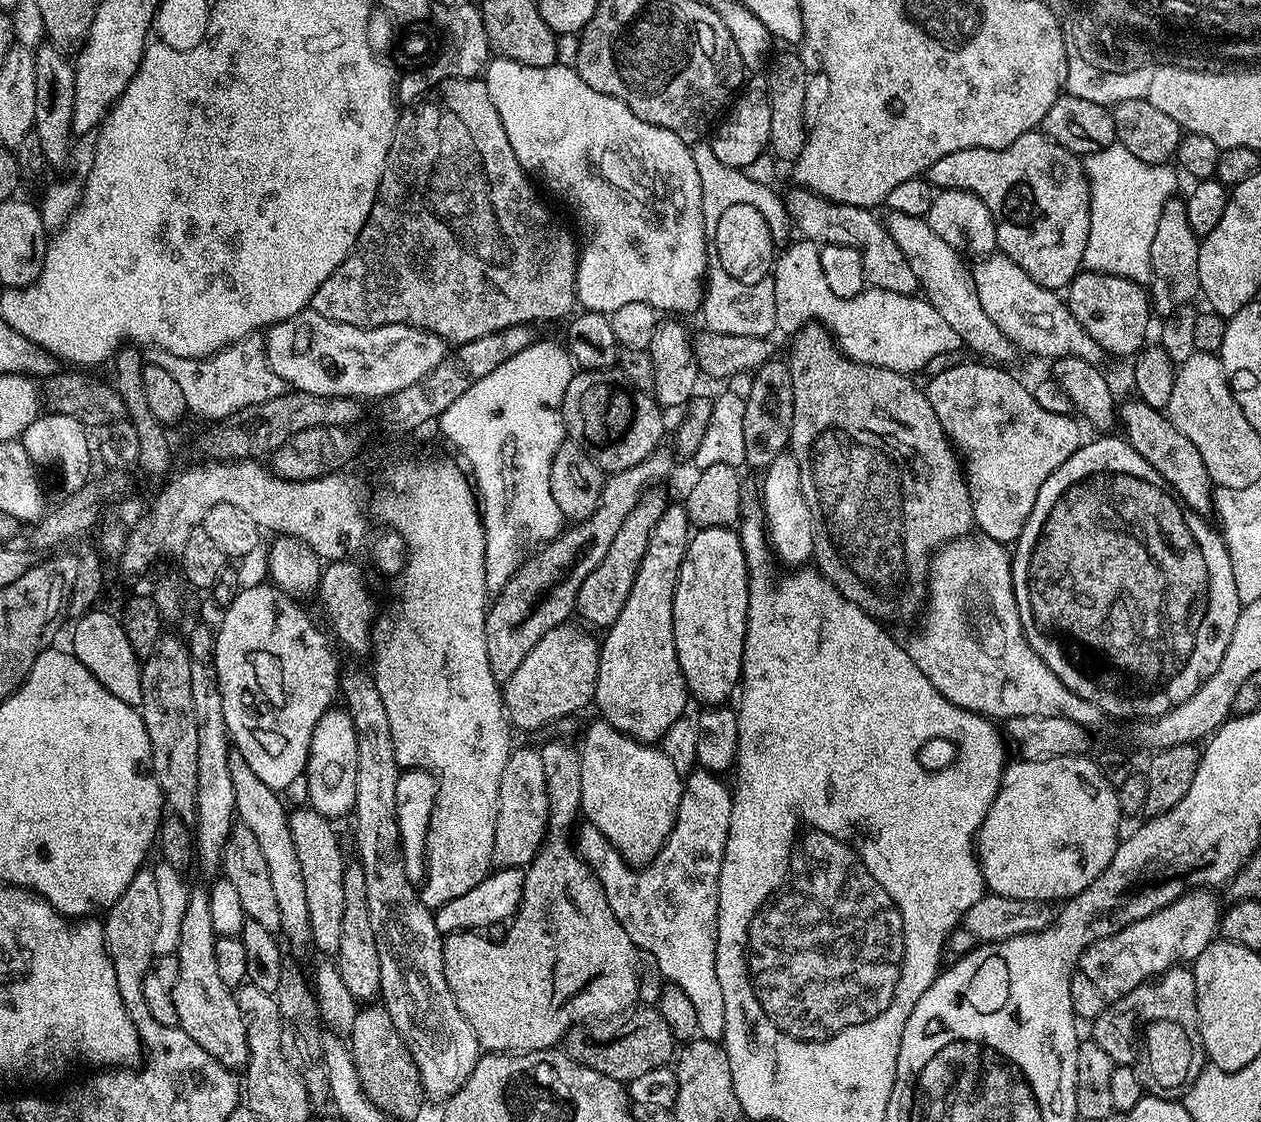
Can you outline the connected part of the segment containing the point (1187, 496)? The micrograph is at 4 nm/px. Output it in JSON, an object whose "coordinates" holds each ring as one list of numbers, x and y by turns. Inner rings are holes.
{"coordinates":[[1133,398,1128,400,1118,412,1119,419,1124,420,1127,439,1136,451,1142,453,1166,478,1169,488,1188,505,1189,508,1201,513,1211,513,1214,508,1214,485,1210,474,1207,473,1206,463,1202,460,1199,450,1190,442,1190,438,1180,434,1174,428,1171,420,1161,409,1152,408,1144,400]]}

